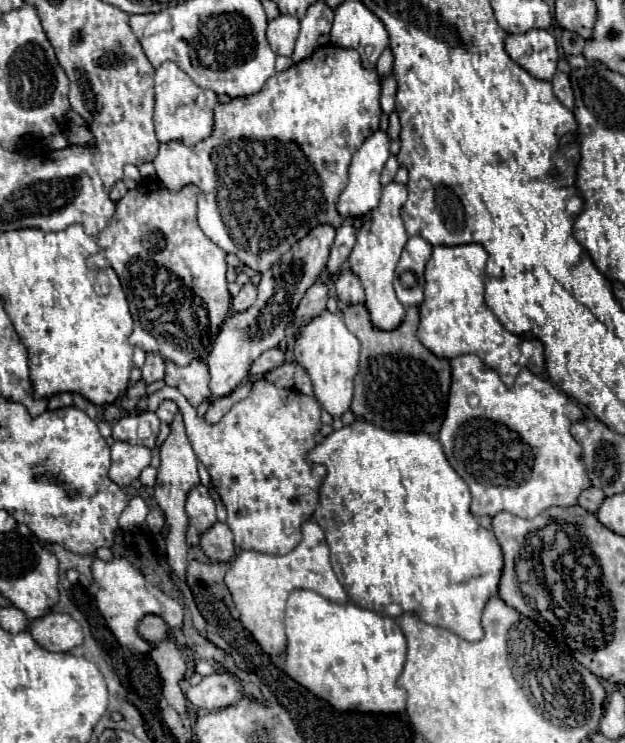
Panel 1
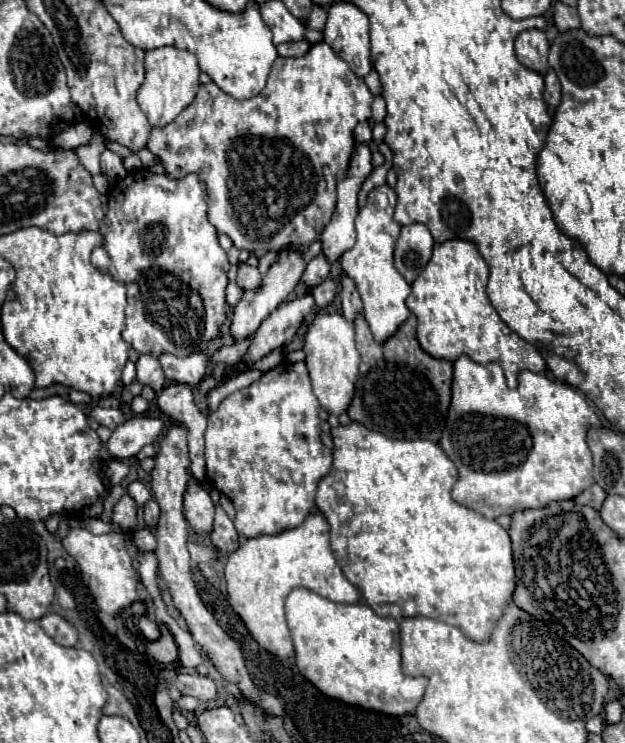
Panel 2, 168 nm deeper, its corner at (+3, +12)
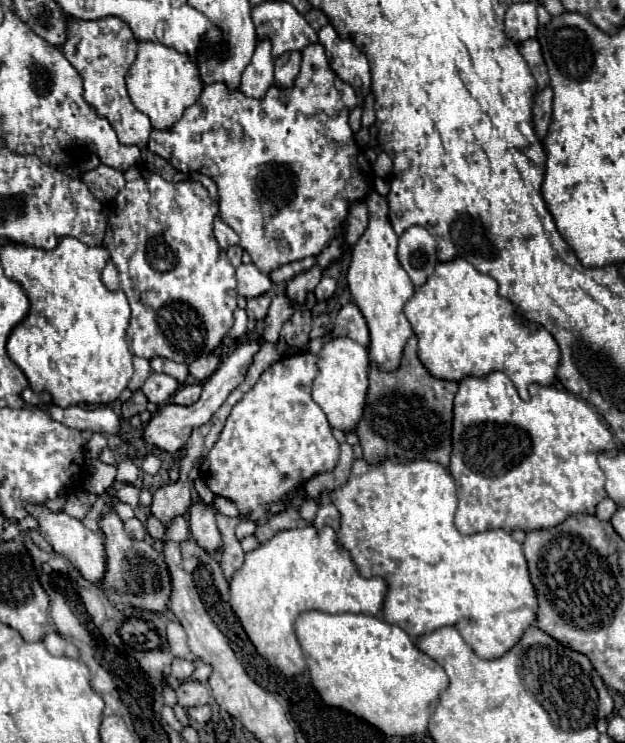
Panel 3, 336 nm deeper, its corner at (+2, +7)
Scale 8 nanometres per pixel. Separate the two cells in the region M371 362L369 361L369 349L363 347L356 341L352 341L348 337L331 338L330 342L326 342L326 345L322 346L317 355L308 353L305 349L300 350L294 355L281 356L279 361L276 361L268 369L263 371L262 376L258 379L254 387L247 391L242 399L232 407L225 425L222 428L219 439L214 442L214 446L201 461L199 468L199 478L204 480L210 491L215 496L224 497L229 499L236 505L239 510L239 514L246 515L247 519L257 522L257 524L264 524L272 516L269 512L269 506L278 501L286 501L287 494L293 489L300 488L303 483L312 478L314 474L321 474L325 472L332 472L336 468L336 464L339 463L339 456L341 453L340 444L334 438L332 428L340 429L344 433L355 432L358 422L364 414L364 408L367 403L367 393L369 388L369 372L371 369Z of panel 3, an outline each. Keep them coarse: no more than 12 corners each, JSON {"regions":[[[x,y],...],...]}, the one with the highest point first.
{"regions":[[[331,338],[317,353],[312,398],[330,426],[355,432],[369,349]],[[281,356],[232,407],[199,478],[257,524],[340,444]]]}

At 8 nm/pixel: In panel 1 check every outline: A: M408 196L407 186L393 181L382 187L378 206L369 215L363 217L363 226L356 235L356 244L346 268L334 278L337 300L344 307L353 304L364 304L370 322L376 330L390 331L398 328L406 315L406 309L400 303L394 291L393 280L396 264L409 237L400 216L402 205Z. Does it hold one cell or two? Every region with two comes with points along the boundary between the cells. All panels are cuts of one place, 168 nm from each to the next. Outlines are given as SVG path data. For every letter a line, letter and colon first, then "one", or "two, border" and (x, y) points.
A: two, border (347, 266), (361, 284), (364, 293), (363, 303)

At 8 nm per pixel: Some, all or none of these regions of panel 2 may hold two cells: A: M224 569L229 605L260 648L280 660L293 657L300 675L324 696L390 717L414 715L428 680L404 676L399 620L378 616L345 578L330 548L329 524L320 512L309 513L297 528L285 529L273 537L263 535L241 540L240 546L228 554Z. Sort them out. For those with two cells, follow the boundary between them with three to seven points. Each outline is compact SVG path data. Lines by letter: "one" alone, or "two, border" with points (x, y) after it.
A: two, border (361, 601), (343, 603), (306, 587), (295, 587), (283, 603), (293, 657)

